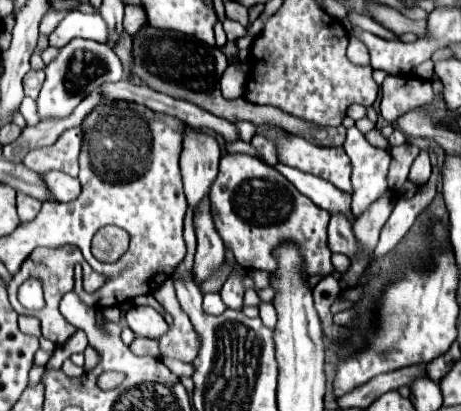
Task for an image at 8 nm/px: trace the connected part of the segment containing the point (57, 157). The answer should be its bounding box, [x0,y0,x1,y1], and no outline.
[23,127,83,177]

